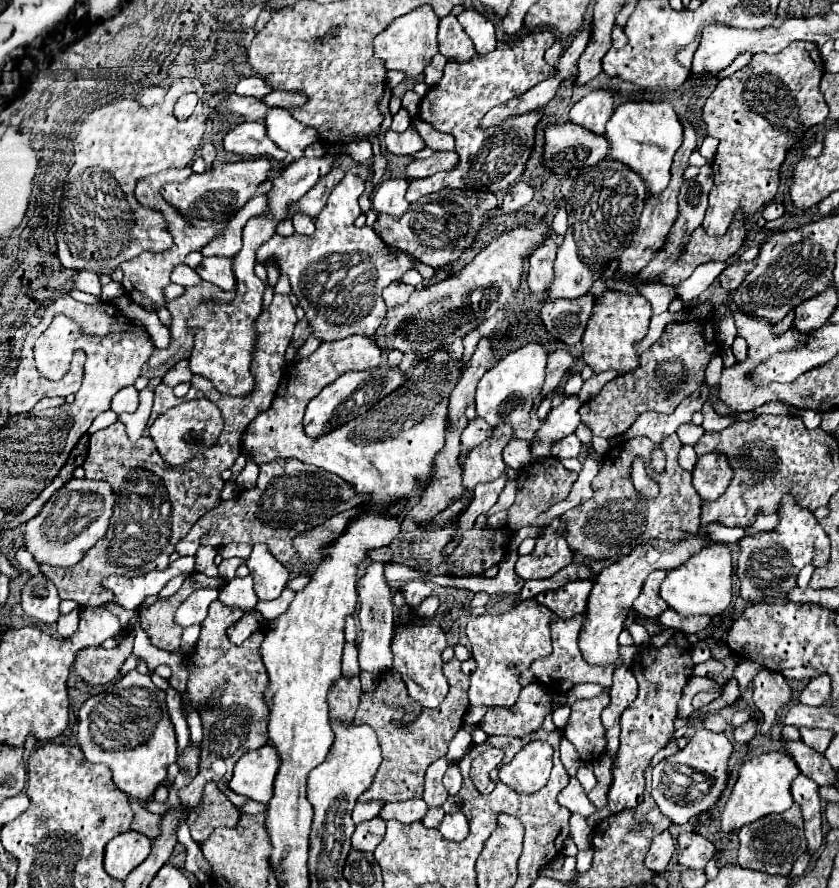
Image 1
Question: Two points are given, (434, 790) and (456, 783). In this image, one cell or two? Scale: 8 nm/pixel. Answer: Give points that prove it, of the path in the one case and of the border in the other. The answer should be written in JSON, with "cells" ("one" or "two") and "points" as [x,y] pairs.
{"cells":"two","points":[[449,764],[448,770],[446,771],[446,774],[443,778],[444,787],[446,788],[446,791],[448,791],[449,795]]}

